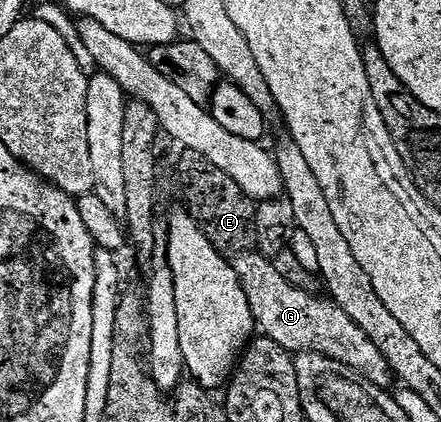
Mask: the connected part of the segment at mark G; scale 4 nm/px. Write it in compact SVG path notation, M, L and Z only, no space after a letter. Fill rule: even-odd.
M260 253L234 256L233 266L241 281L241 289L245 289L245 301L249 301L253 321L262 338L277 341L277 345L281 345L292 353L301 351L321 353L333 361L341 361L341 365L349 365L349 369L353 373L365 377L365 381L373 381L373 385L384 389L392 386L390 384L393 383L391 366L389 361L385 361L385 355L381 353L381 349L377 349L377 345L373 345L373 341L369 341L369 337L357 325L357 321L353 321L353 317L349 317L349 313L345 313L345 309L341 309L330 297L310 295L289 285L289 281L285 281L285 277L281 277L281 273L277 273L274 262Z

